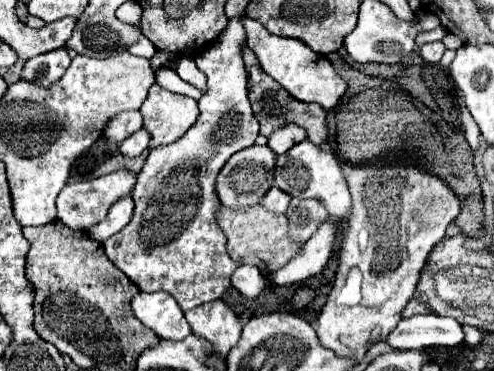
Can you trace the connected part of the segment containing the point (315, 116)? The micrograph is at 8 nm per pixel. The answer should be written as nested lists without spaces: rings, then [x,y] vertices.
[[[246,47],[244,49],[244,63],[246,63],[246,69],[248,69],[248,77],[252,79],[248,85],[250,85],[250,103],[252,103],[252,109],[254,109],[254,115],[256,119],[260,121],[260,135],[266,135],[270,137],[272,131],[276,131],[278,127],[284,127],[284,125],[290,125],[290,123],[296,123],[300,125],[302,129],[306,129],[308,133],[308,141],[316,143],[316,145],[324,145],[328,141],[328,127],[326,127],[326,111],[316,105],[316,103],[300,103],[296,101],[294,97],[288,97],[288,93],[284,93],[284,89],[272,81],[272,77],[268,77],[262,69],[260,69],[260,63],[256,61],[256,55]]]

